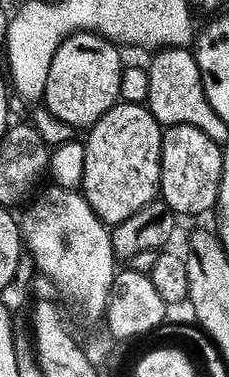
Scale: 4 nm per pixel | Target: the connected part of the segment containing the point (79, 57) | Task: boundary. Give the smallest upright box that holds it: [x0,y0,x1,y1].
[43,31,124,130]

